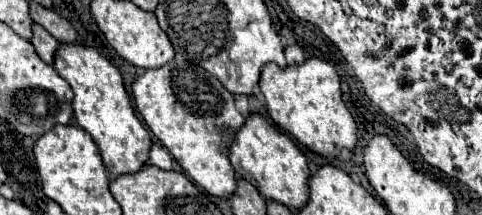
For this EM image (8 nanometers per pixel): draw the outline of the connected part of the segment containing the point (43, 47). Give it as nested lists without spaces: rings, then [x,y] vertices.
[[[33,24],[31,30],[33,30],[31,44],[35,46],[39,58],[41,58],[43,62],[47,62],[47,64],[53,64],[53,54],[55,54],[55,50],[57,50],[59,42],[57,42],[43,26],[39,26],[39,24]]]

